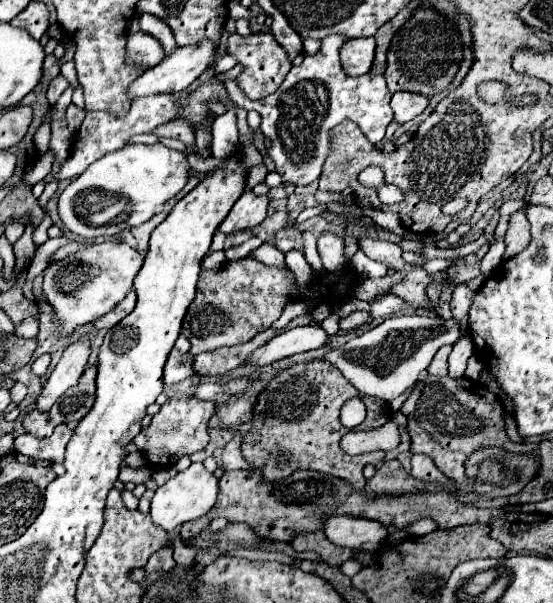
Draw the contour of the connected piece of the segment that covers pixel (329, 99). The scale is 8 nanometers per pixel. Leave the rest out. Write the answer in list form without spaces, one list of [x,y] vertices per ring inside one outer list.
[[[338,33],[324,37],[320,51],[312,57],[304,57],[300,67],[292,67],[278,91],[266,99],[250,101],[236,79],[224,81],[234,103],[246,111],[254,109],[262,115],[260,131],[272,139],[272,151],[268,155],[276,163],[276,171],[284,181],[294,185],[308,185],[320,177],[322,163],[328,155],[328,133],[340,121],[354,121],[366,139],[372,145],[378,145],[384,139],[386,127],[394,119],[384,75],[369,72],[362,77],[350,77],[342,71],[339,52],[344,41],[346,37]]]

